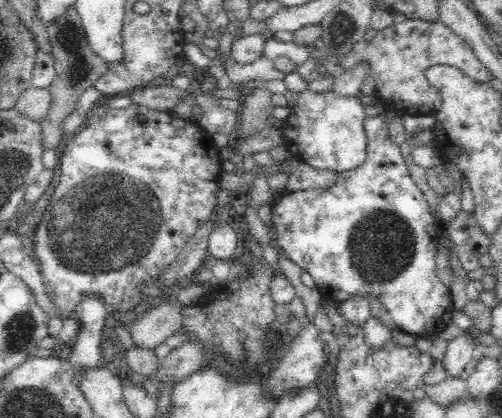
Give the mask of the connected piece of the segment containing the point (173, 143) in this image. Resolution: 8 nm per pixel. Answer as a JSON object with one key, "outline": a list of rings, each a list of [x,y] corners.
{"outline":[[[102,103],[92,109],[86,123],[64,145],[64,153],[60,157],[60,182],[52,195],[50,209],[44,213],[38,225],[38,231],[32,232],[34,253],[36,259],[40,261],[39,273],[43,284],[50,299],[57,305],[59,312],[63,313],[63,317],[68,318],[78,310],[78,303],[84,293],[99,295],[106,304],[112,305],[113,309],[121,314],[133,309],[142,301],[138,287],[146,281],[154,283],[154,279],[162,273],[162,269],[179,257],[188,241],[210,218],[217,204],[216,192],[219,190],[218,178],[221,174],[222,157],[223,152],[214,145],[211,135],[208,135],[200,125],[192,120],[181,119],[171,111],[157,111],[137,104],[131,104],[126,109],[110,109]]]}

